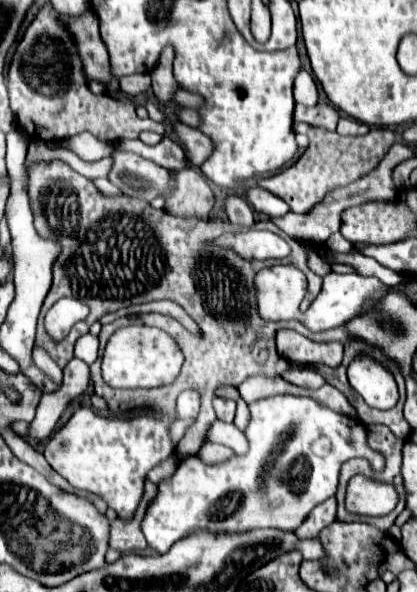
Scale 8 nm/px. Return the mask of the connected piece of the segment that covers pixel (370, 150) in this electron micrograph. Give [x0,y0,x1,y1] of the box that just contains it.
[258,124,396,214]

